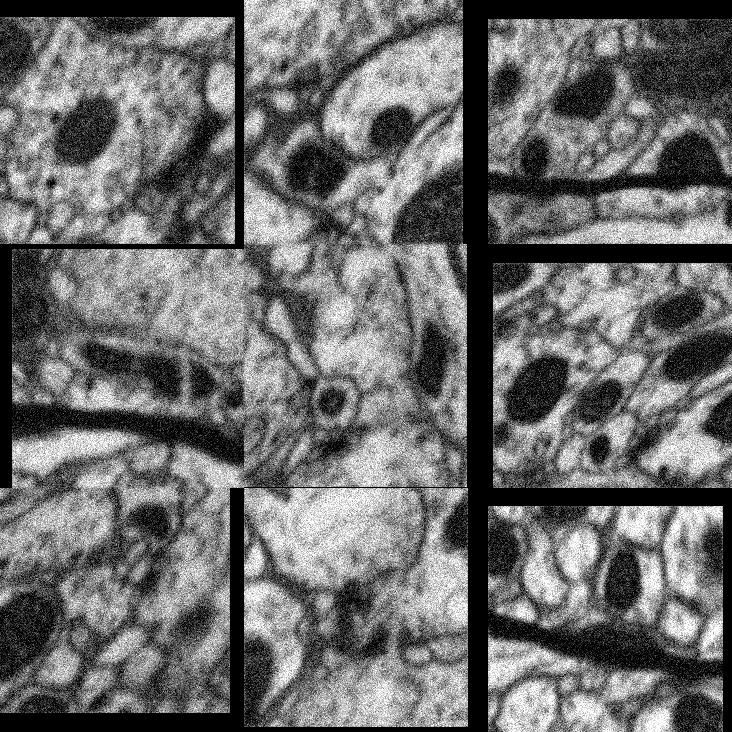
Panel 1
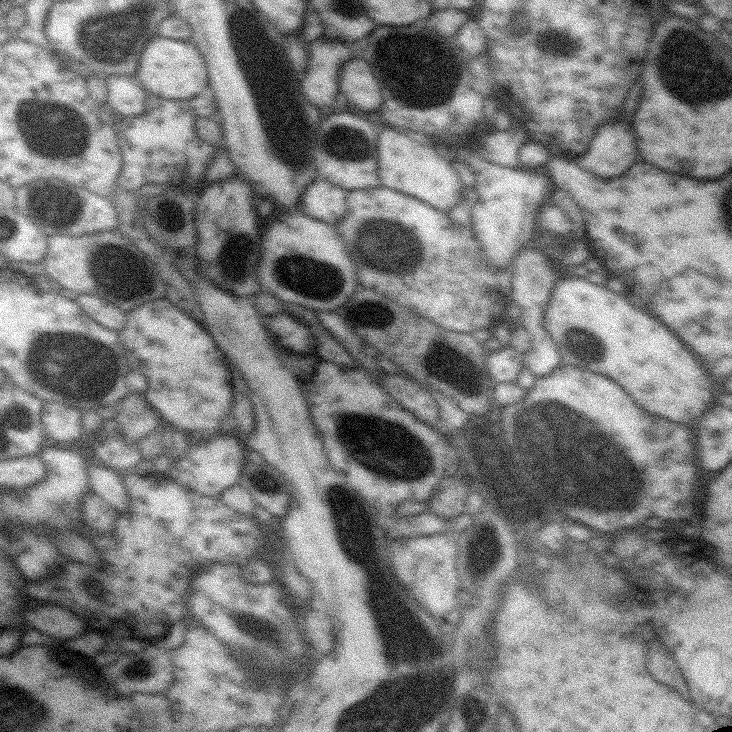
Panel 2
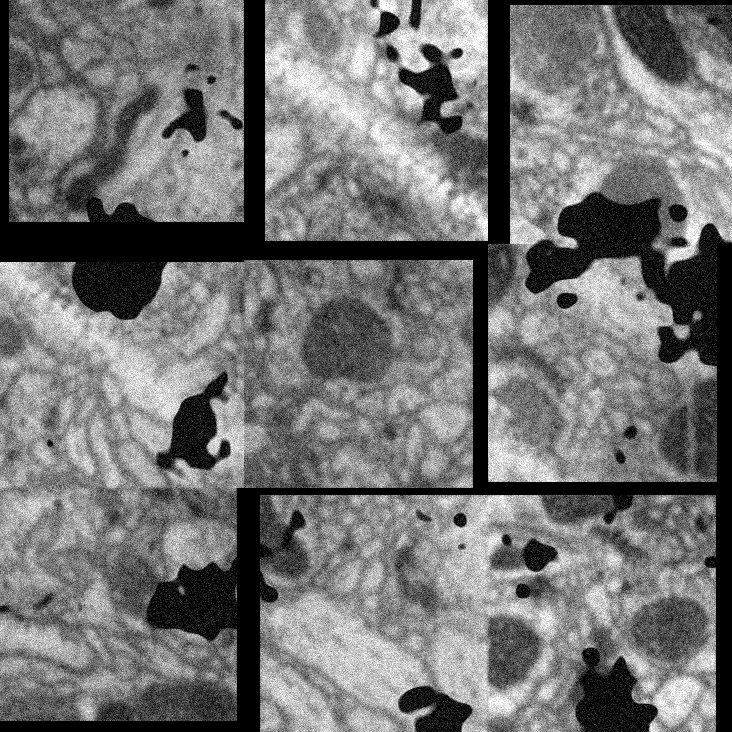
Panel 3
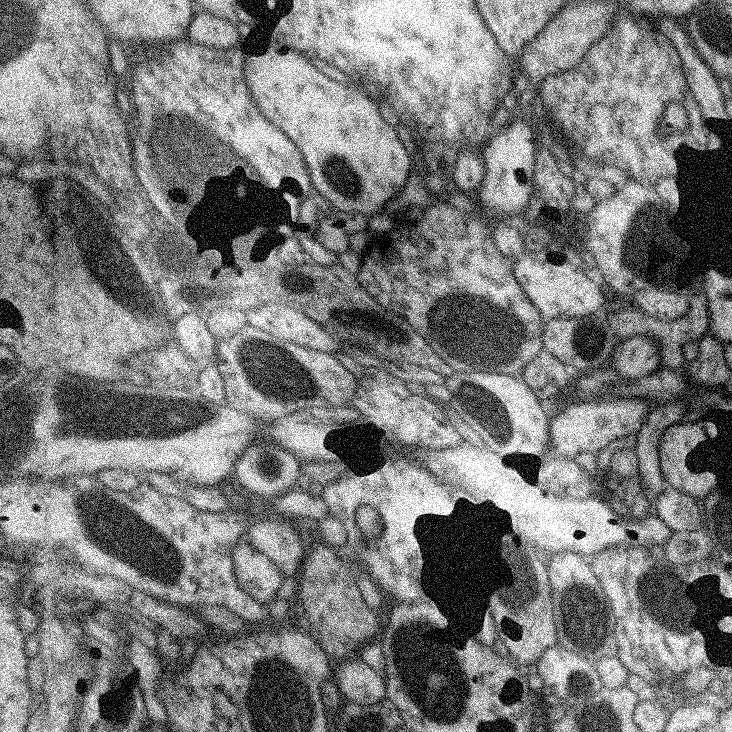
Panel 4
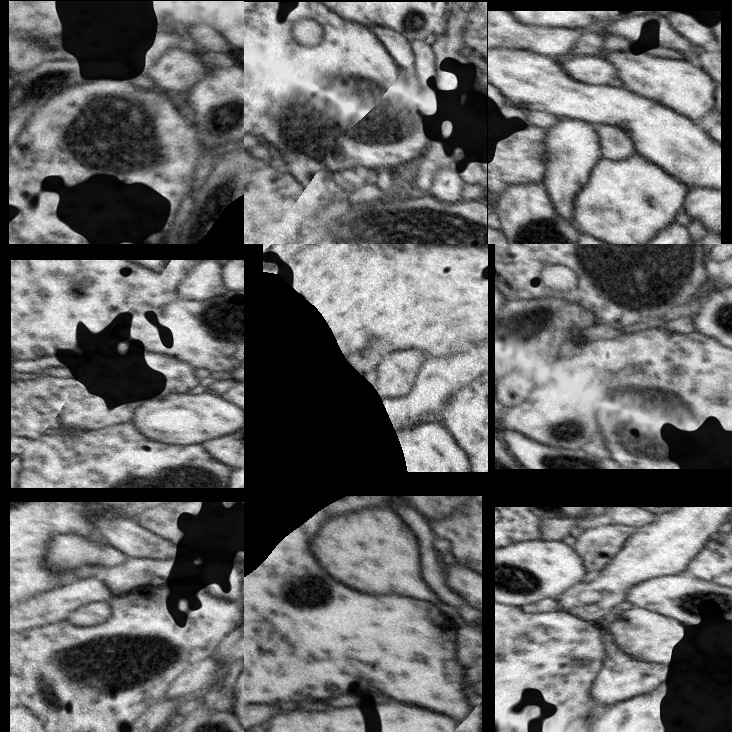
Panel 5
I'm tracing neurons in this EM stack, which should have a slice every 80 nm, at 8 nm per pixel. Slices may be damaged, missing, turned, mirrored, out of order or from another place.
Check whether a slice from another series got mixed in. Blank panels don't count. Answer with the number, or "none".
3

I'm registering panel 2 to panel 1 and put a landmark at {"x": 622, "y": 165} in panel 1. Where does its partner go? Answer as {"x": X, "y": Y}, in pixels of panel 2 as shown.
{"x": 384, "y": 386}

